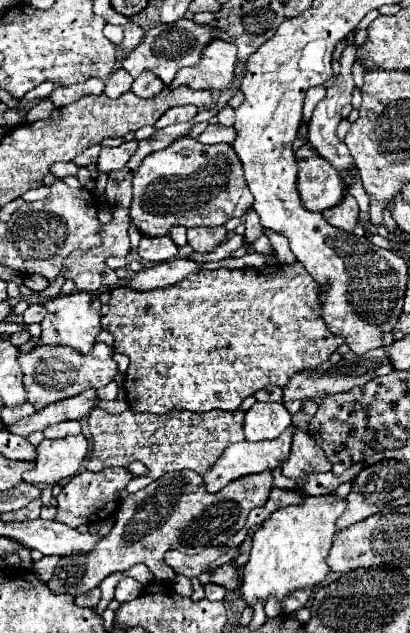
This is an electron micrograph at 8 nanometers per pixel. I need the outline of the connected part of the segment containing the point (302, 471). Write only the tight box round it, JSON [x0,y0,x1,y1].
[281,430,331,480]

